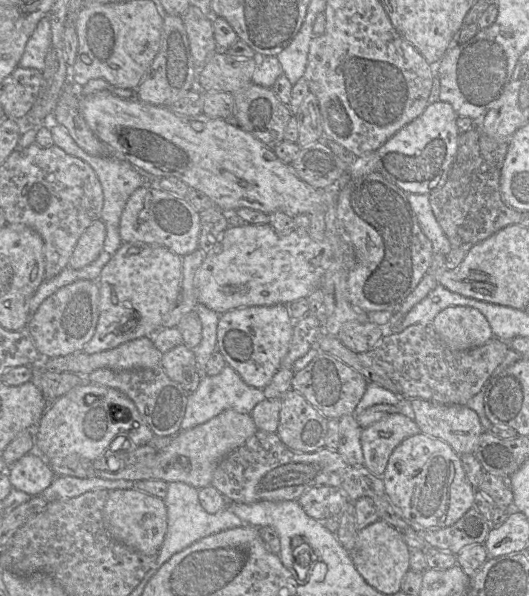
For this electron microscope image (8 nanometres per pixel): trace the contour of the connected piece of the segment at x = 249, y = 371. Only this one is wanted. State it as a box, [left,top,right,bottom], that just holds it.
[217,304,294,389]

